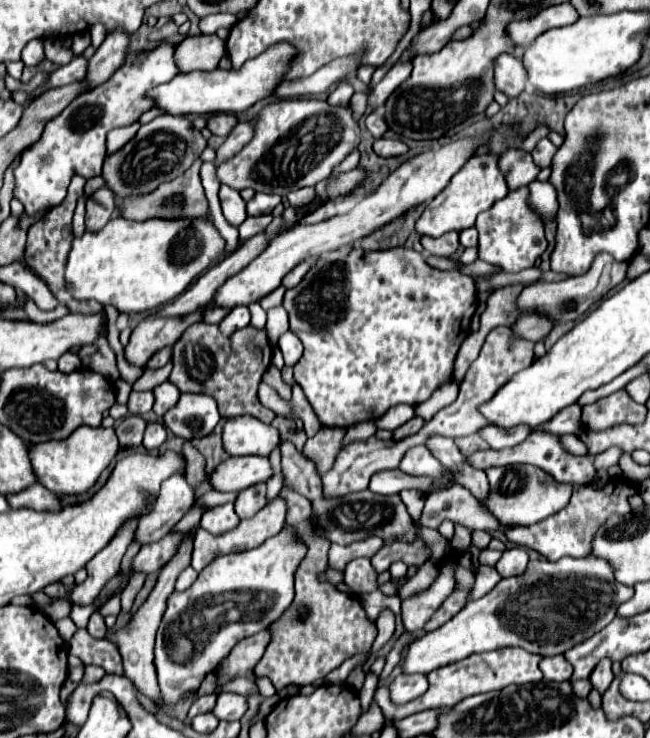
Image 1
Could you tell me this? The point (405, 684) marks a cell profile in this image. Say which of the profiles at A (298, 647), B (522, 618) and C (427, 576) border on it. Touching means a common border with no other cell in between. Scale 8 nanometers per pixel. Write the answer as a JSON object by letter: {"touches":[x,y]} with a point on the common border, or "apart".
{"A":"apart","B":{"touches":[414,673]},"C":"apart"}

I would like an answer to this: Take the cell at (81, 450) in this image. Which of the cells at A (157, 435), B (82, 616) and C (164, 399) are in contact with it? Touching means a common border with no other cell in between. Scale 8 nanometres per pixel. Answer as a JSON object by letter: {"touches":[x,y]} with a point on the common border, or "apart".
{"A":"apart","B":"apart","C":"apart"}

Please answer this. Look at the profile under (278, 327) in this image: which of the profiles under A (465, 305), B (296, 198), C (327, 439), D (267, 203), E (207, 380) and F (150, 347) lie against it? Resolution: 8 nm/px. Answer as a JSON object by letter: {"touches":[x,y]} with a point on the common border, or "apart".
{"A":{"touches":[288,316]},"B":"apart","C":"apart","D":"apart","E":{"touches":[267,335]},"F":"apart"}

